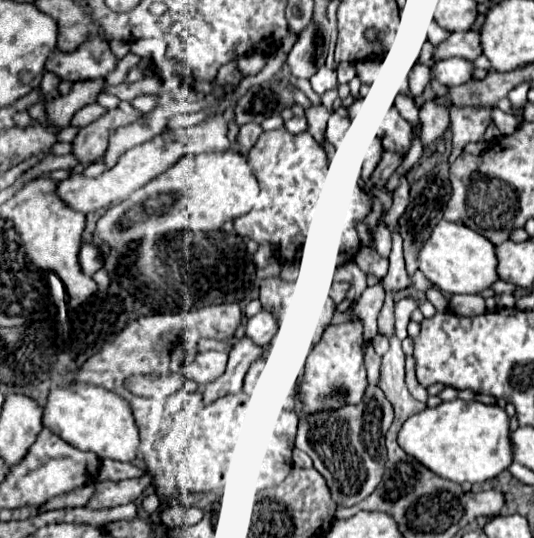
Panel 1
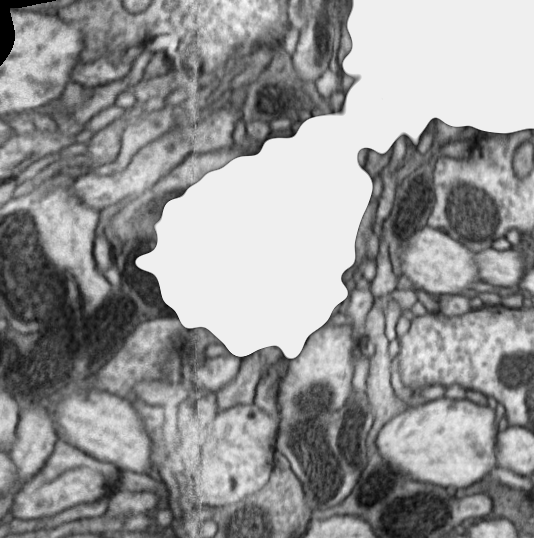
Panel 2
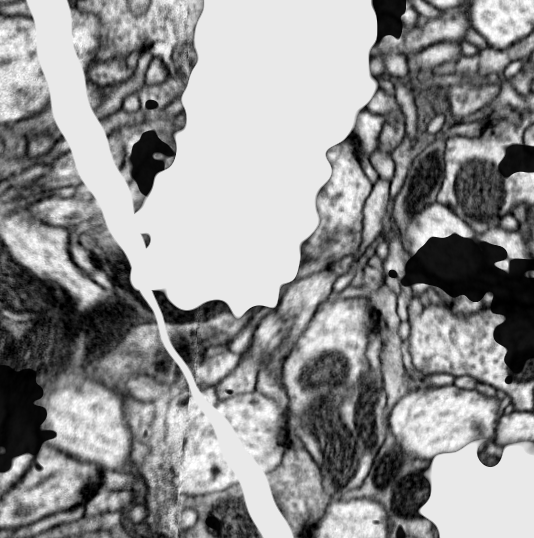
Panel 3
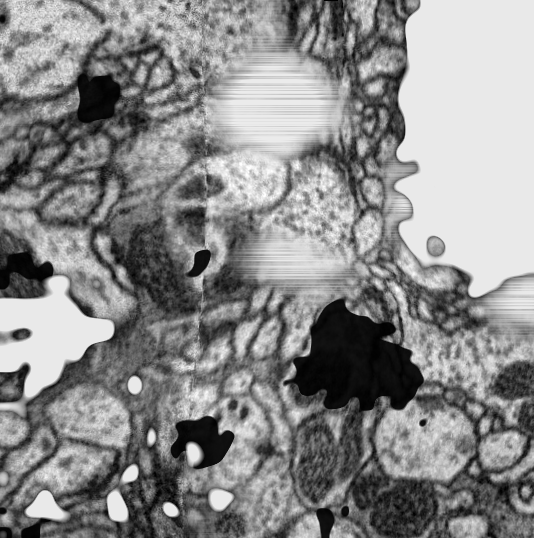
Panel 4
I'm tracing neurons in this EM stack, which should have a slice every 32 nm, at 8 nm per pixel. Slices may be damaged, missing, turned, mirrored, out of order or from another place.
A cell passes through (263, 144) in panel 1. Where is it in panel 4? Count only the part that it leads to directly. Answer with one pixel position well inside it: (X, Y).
(310, 239)

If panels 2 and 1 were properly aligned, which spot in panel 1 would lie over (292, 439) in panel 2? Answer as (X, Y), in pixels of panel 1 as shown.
(313, 437)

